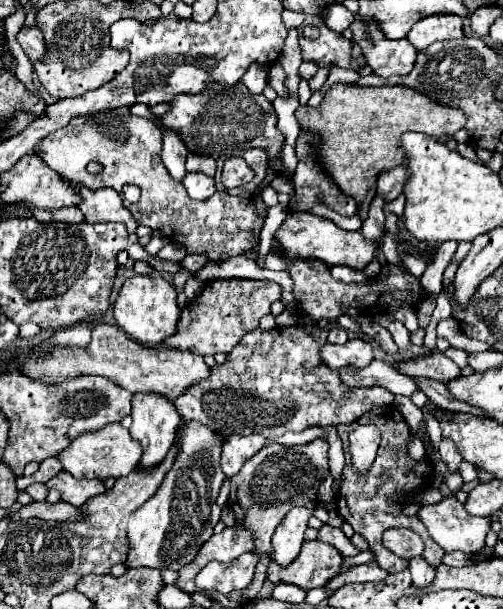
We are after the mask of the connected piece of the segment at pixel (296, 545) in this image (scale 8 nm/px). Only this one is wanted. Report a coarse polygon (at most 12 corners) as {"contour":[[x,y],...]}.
{"contour":[[292,508],[272,536],[272,558],[288,566],[298,556],[314,510]]}

